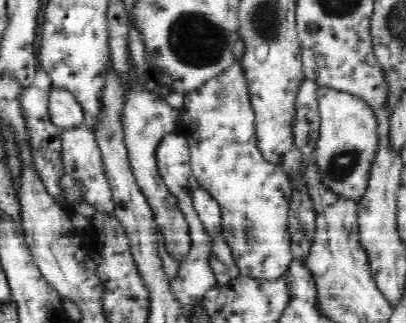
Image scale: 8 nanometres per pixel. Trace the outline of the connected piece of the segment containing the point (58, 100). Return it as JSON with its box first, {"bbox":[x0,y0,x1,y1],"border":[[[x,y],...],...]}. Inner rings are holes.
{"bbox":[48,84,85,128],"border":[[[52,84],[48,95],[52,123],[55,126],[74,128],[85,122],[84,107],[70,90]]]}

